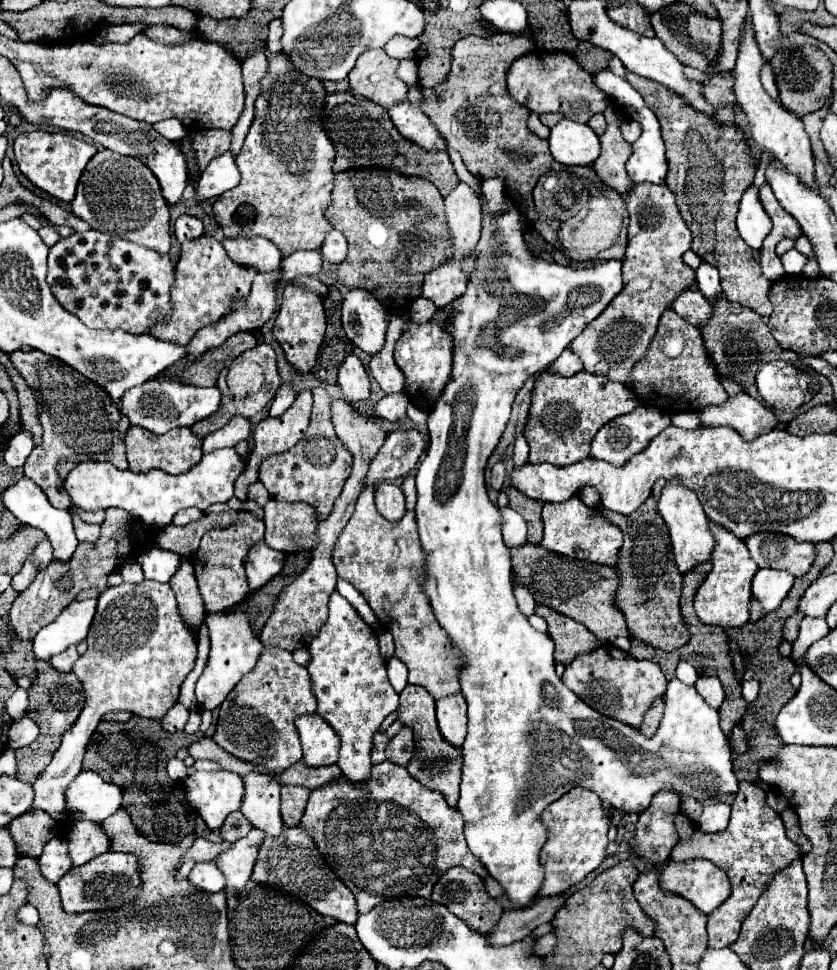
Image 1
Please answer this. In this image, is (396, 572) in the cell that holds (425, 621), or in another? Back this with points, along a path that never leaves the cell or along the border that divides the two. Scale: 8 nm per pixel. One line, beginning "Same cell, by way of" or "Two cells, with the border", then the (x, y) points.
Same cell, by way of (420, 602), (413, 585)

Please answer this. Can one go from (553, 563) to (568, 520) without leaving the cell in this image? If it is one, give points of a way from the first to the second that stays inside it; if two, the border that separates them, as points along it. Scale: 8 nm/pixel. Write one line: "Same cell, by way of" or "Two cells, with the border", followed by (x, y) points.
Two cells, with the border (539, 544), (548, 551), (553, 551), (566, 557), (615, 567)

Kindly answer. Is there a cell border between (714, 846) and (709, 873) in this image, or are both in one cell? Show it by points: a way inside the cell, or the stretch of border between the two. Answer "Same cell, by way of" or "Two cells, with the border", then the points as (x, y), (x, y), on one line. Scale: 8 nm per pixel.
Two cells, with the border (670, 858), (676, 862), (704, 858), (720, 867), (728, 876), (731, 883), (730, 898), (708, 916)

